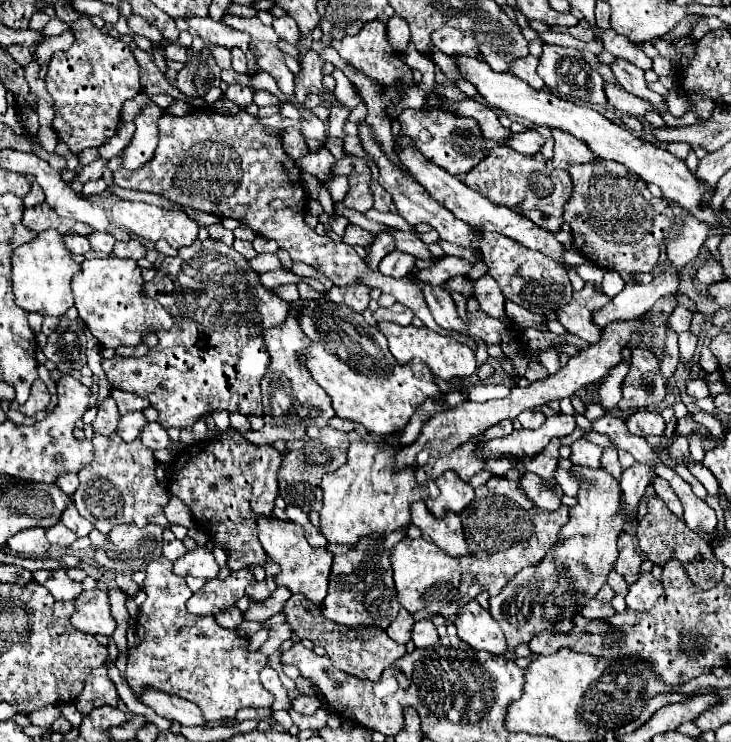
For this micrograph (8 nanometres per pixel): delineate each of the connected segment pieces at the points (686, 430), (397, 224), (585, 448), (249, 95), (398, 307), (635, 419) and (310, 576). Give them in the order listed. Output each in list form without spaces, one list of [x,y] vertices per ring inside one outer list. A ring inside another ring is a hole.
[[[685,416],[685,418],[681,418],[681,420],[677,422],[677,428],[675,428],[675,430],[677,430],[681,436],[685,436],[685,438],[687,438],[687,436],[689,436],[693,430],[699,430],[701,434],[703,434],[703,432],[707,432],[705,428],[701,428],[699,424],[695,424],[695,422],[691,420],[691,416]]]
[[[371,208],[369,211],[365,213],[365,216],[370,220],[383,223],[387,226],[411,232],[414,235],[417,234],[414,227],[411,226],[408,222],[406,222],[398,213],[383,213],[379,212],[378,210],[375,210],[374,208]]]
[[[579,438],[571,444],[573,456],[571,462],[575,466],[587,466],[587,468],[599,468],[599,458],[601,458],[601,446],[587,442],[585,438]]]
[[[229,84],[225,90],[225,98],[229,98],[237,106],[249,106],[253,102],[253,90],[241,84]]]
[[[393,304],[391,308],[379,308],[377,312],[375,312],[375,318],[377,320],[393,320],[393,322],[397,322],[397,324],[411,324],[411,320],[413,320],[413,312],[409,310],[409,308],[405,308],[403,304]]]
[[[639,410],[627,418],[627,428],[635,436],[651,438],[651,436],[663,436],[665,430],[665,420],[661,418],[659,412],[649,412],[649,410]]]
[[[259,518],[257,530],[259,530],[259,540],[261,540],[267,556],[275,564],[281,566],[281,572],[275,576],[277,586],[285,586],[293,594],[301,592],[313,604],[319,606],[323,602],[323,598],[327,596],[333,554],[327,548],[311,548],[303,536],[303,528],[293,522],[281,522],[277,518]]]

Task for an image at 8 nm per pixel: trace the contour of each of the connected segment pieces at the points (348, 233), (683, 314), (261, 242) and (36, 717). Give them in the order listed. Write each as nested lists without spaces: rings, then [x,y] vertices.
[[[349,224],[347,230],[345,230],[345,234],[343,234],[343,242],[345,244],[349,244],[349,246],[363,246],[363,248],[371,246],[373,238],[375,236],[371,232],[367,232],[367,230],[354,224]]]
[[[677,306],[677,308],[673,310],[673,314],[671,314],[671,318],[669,318],[667,324],[671,324],[671,328],[673,328],[677,334],[681,334],[681,332],[689,330],[689,326],[691,326],[691,318],[693,318],[693,314],[691,314],[687,308]]]
[[[255,236],[253,248],[257,250],[257,254],[263,254],[263,252],[277,252],[277,250],[279,250],[277,242],[273,242],[273,240],[269,240],[269,238],[263,238],[263,236]]]
[[[49,704],[49,706],[43,706],[43,708],[35,710],[35,712],[31,712],[31,714],[29,714],[29,720],[31,720],[31,724],[35,724],[35,726],[51,726],[59,716],[61,716],[59,706]]]

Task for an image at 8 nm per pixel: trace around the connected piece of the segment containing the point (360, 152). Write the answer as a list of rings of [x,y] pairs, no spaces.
[[[347,136],[343,148],[345,148],[347,154],[353,154],[353,156],[363,158],[363,160],[371,160],[371,156],[365,152],[365,148],[363,148],[363,144],[361,144],[361,140],[357,136]]]

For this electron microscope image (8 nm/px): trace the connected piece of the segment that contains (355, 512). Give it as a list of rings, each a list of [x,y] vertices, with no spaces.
[[[365,434],[363,438],[365,440],[349,446],[349,460],[333,474],[325,474],[321,480],[323,508],[319,512],[319,530],[329,544],[355,548],[363,536],[405,528],[411,524],[411,504],[419,500],[425,502],[429,492],[433,492],[433,484],[415,486],[415,470],[391,470],[391,458],[395,454],[393,448],[379,448],[379,442],[375,442],[371,434]]]

